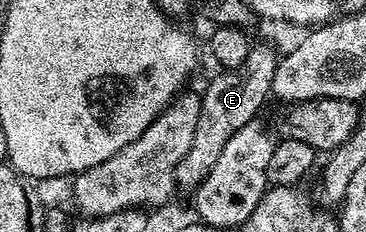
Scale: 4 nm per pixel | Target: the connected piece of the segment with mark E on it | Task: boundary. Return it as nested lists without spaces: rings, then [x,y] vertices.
[[[260,43],[252,45],[249,49],[245,63],[241,67],[232,70],[221,70],[221,75],[216,75],[208,83],[208,88],[200,95],[201,116],[198,117],[197,132],[194,133],[194,141],[186,152],[181,163],[177,165],[176,185],[177,188],[195,189],[214,169],[218,162],[218,156],[222,153],[226,141],[242,129],[242,125],[253,122],[256,115],[264,107],[264,102],[272,95],[272,82],[278,62],[278,54],[272,47]]]

